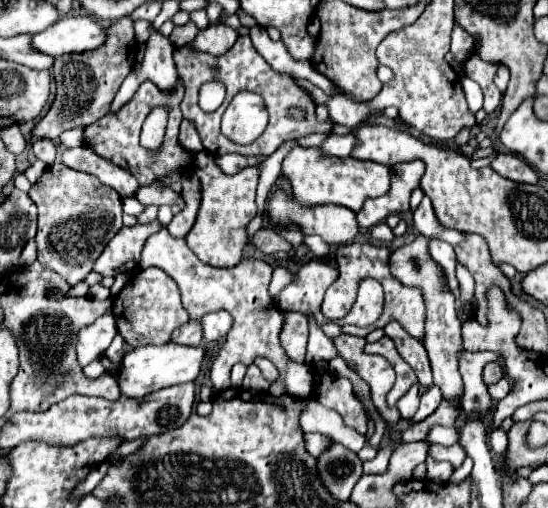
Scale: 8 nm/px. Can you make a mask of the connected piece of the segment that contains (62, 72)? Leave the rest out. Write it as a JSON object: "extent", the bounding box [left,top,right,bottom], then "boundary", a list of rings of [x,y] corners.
{"extent":[31,17,137,139],"boundary":[[[129,17],[119,19],[111,27],[107,27],[109,39],[101,49],[63,55],[55,59],[53,71],[57,81],[57,97],[51,103],[49,113],[35,125],[31,131],[39,139],[57,139],[63,131],[73,129],[77,125],[91,125],[93,121],[105,117],[109,113],[109,105],[121,87],[123,79],[131,73],[135,65],[137,41],[133,35],[133,21]]]}

